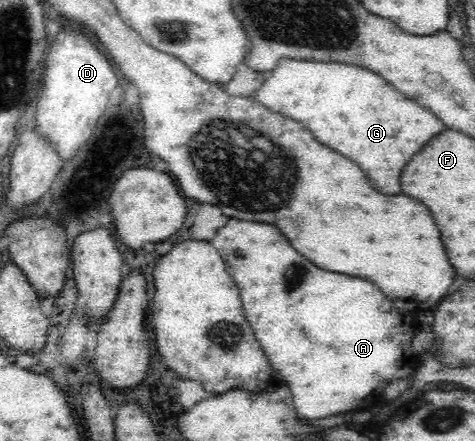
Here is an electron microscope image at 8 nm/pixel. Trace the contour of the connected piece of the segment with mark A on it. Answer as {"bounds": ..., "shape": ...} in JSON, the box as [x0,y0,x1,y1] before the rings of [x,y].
{"bounds":[212,218,419,420],"shape":[[[230,218],[218,229],[212,246],[222,254],[230,276],[240,288],[246,318],[270,358],[272,368],[282,374],[292,390],[300,418],[318,420],[372,406],[392,380],[408,378],[416,370],[419,356],[412,352],[410,342],[419,333],[417,317],[410,316],[410,312],[408,316],[402,316],[372,282],[314,266],[298,254],[272,224]]]}

